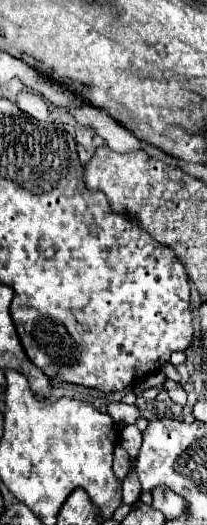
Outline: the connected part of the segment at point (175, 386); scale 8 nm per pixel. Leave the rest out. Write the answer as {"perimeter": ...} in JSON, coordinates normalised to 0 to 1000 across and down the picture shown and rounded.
{"perimeter":[[[807,722],[807,726],[758,739],[768,745],[797,741],[797,745],[816,749],[816,756],[826,756],[845,768],[865,768],[865,771],[894,771],[894,764],[903,764],[903,749],[884,745],[884,737],[874,737],[865,730],[845,730],[845,726],[816,726],[816,722]]]}

